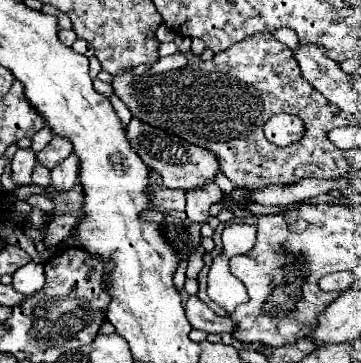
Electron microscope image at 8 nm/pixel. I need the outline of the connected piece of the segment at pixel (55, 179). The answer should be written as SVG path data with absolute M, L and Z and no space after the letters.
M68 156L68 160L62 160L56 168L50 170L50 184L48 190L56 192L68 192L76 184L76 156Z

